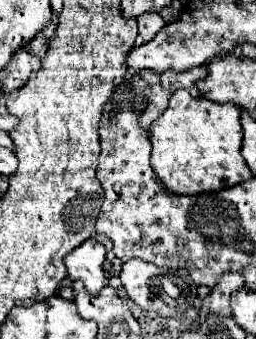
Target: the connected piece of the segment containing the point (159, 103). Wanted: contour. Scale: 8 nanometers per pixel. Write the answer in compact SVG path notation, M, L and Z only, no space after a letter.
M205 65L197 67L197 69L189 69L185 73L167 71L163 75L155 75L155 71L141 71L139 75L135 75L135 79L129 79L135 95L149 97L145 103L143 115L139 115L143 129L149 129L151 123L155 121L155 117L159 113L163 113L163 109L167 107L167 101L175 89L189 89L189 93L193 97L197 97L195 83L201 77L205 79Z

